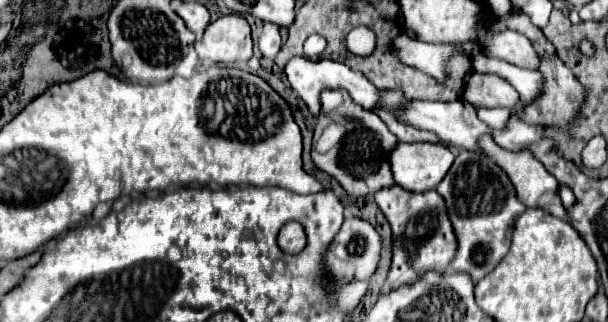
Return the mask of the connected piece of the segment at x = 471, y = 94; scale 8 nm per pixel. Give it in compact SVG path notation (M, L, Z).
M471 73L463 97L469 103L477 103L481 107L505 107L511 109L517 105L519 93L517 89L499 75L483 75Z

